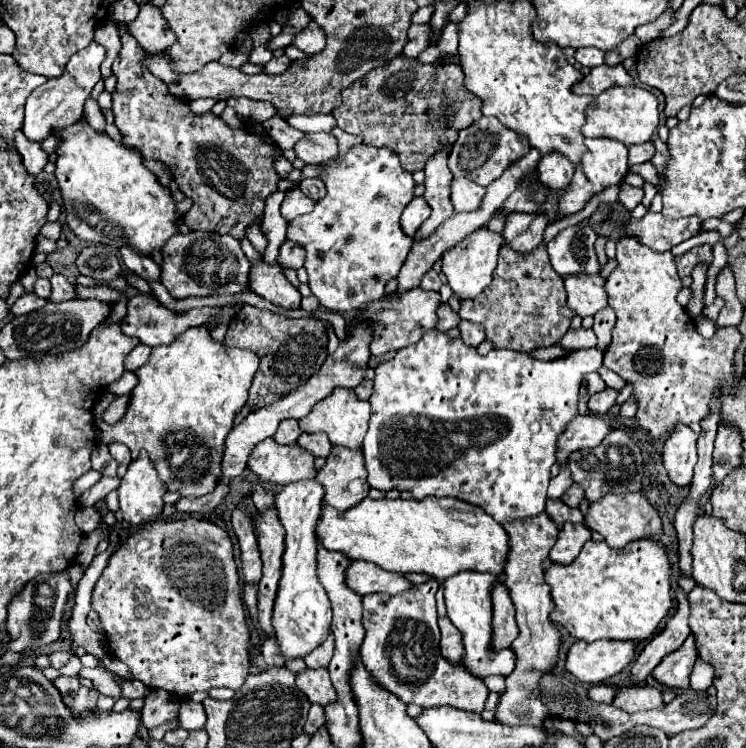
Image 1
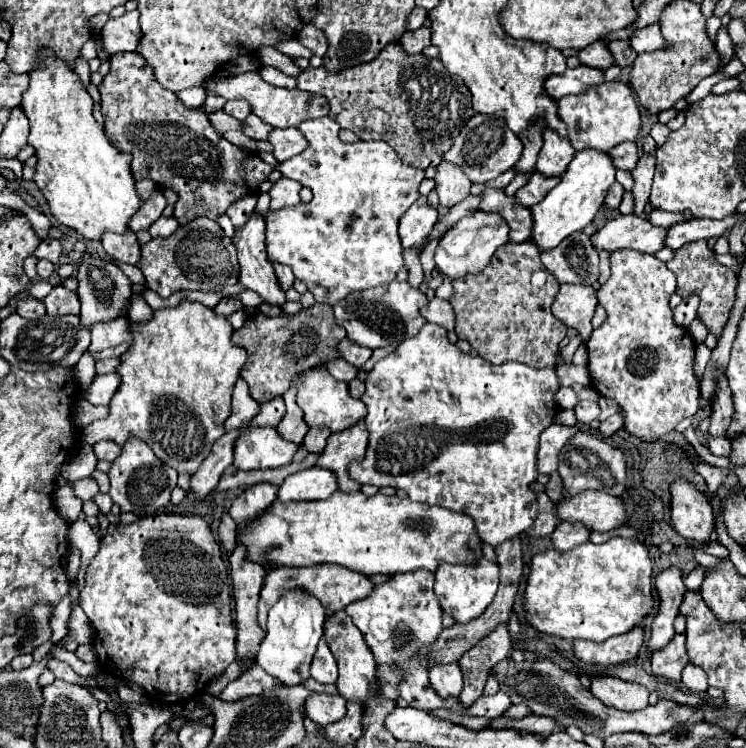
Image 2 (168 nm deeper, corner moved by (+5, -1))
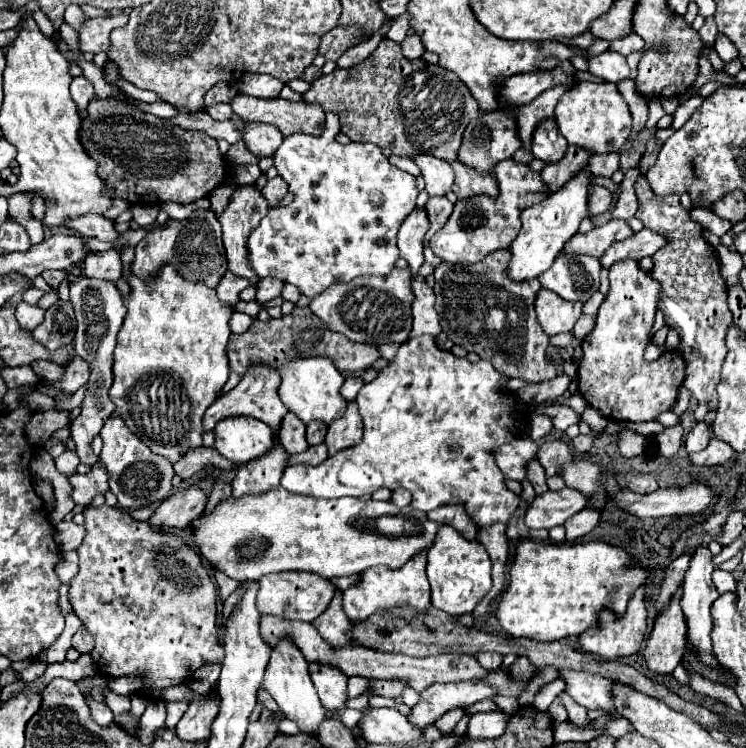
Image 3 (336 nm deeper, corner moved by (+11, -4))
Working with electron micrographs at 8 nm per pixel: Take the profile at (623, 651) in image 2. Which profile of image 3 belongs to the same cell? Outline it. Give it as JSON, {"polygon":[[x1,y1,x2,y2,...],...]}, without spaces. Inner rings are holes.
{"polygon":[[639,588,631,602,627,604,625,616,623,618,615,618,611,612,603,612,601,614,601,630,589,630,589,634,581,634,579,636,579,646,583,652,587,654,595,654,603,660,617,660,617,658,625,658,631,654,637,654,641,650,641,644,645,640,645,628,647,628,647,610,645,610,645,602,643,602,643,588]]}

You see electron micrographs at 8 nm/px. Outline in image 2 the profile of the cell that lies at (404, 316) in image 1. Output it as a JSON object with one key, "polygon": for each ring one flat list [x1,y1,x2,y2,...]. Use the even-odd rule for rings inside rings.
{"polygon":[[391,281,377,285,365,291,353,291,343,301,333,305,335,321,347,331,347,337,355,343,387,343,397,345,413,335,425,325,425,319,419,315,419,307,427,301,425,293,411,287,409,283]]}

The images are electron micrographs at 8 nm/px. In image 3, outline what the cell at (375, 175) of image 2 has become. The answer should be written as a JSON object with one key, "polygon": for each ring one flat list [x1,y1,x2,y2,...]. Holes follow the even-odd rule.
{"polygon":[[327,114,325,130,319,136,297,132,283,140,273,162,277,174,289,184,289,192,293,192,295,198,289,206,271,208,247,240,251,268,259,278,271,276,295,284,307,298,319,296,335,282,351,282,353,278,367,274,389,274,399,258,397,230,403,218,415,208,419,194,417,178,393,166,381,148,365,142,351,142,343,146,335,140,339,132,339,117]]}

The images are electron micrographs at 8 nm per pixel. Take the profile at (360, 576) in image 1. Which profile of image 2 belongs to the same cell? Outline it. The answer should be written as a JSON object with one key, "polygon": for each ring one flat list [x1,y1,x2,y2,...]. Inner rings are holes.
{"polygon":[[311,565,311,567,279,567,279,569,273,569,271,573,267,573,265,577,265,585,261,589,261,599,259,599,259,625,266,631,267,613,269,609,277,603,279,597,283,597,287,591,291,589,303,589,307,593,311,593,313,597,317,597,321,601,321,605,325,609,331,609,331,611,339,611,339,609,345,609,349,603,357,601,357,599,363,599,365,595,371,593,371,587,373,583,367,579,367,575,359,575,355,571,347,571,345,567,339,567,339,565]]}

